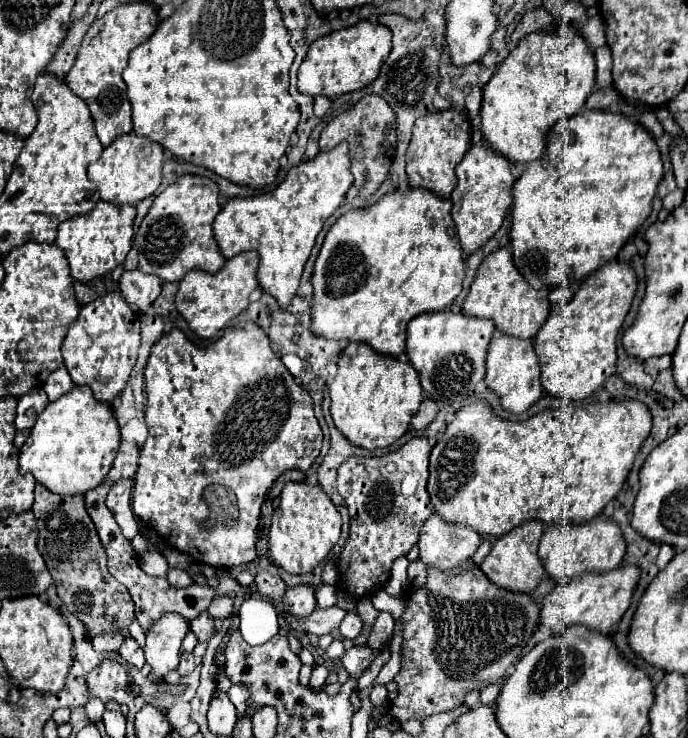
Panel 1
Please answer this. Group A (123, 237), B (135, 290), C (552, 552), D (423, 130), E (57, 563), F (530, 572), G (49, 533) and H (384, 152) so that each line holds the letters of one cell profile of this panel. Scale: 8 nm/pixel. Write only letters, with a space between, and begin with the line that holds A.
A
B
C
D
E G
F
H

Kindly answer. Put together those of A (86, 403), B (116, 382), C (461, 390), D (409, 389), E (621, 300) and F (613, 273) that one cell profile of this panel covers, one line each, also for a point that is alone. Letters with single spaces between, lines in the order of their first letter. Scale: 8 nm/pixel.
A
B
C
D
E F

